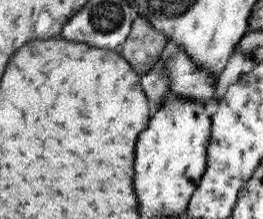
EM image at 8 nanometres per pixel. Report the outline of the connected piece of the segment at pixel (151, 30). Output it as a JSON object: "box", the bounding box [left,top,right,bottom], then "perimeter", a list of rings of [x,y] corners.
{"box":[119,17,169,75],"perimeter":[[[138,17],[133,25],[133,33],[126,39],[119,54],[125,57],[134,69],[142,75],[148,74],[169,41],[169,36],[157,31],[144,17]]]}

